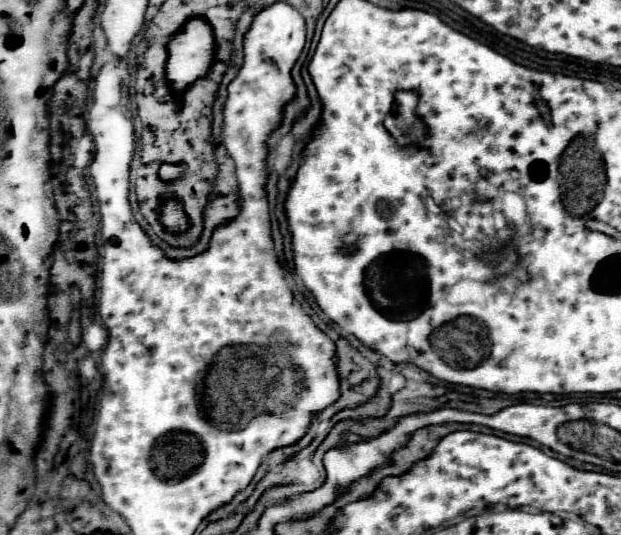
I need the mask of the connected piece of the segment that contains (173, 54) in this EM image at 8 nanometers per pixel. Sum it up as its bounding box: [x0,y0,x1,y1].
[166,17,216,109]

